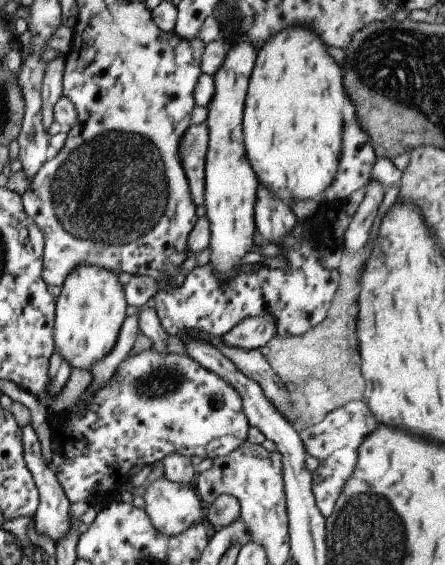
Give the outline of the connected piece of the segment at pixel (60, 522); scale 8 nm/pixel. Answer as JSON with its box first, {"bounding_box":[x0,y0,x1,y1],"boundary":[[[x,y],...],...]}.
{"bounding_box":[22,424,72,541],"boundary":[[[28,424],[28,426],[25,426],[24,428],[22,427],[22,433],[24,461],[32,474],[32,478],[39,493],[39,506],[33,518],[36,532],[40,534],[40,536],[48,536],[48,538],[52,538],[53,541],[60,540],[60,538],[66,534],[66,530],[70,530],[70,526],[72,526],[72,520],[70,520],[71,503],[64,495],[64,490],[60,487],[54,472],[48,469],[47,462],[42,456],[38,435],[32,425]]]}

